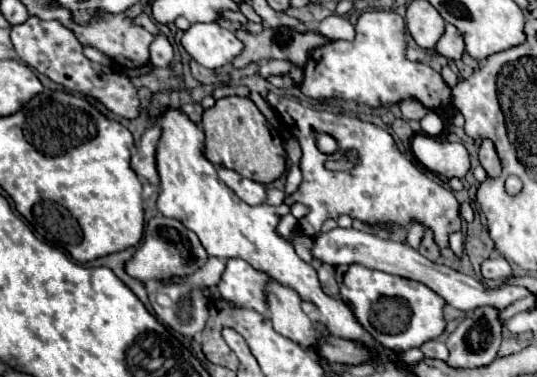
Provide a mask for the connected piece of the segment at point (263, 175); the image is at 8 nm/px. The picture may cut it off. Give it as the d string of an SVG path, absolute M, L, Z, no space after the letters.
M223 97L203 113L201 127L205 131L205 159L215 167L227 167L257 183L271 183L285 171L285 147L281 137L273 135L271 123L261 115L249 97Z

